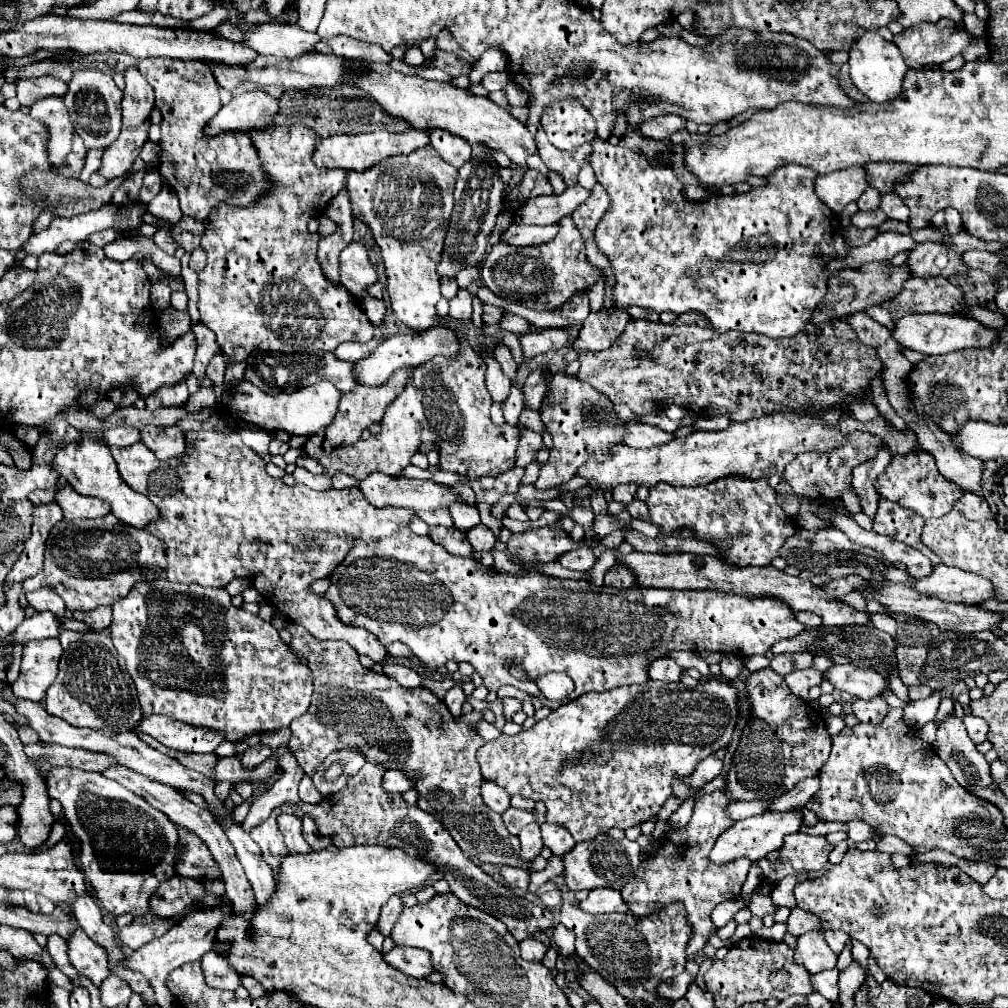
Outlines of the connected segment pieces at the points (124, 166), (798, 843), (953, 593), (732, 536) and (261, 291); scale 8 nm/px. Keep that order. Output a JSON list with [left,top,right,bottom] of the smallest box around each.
[[100,122,150,178],[754,834,832,882],[912,564,992,606],[646,478,796,566],[198,124,374,360]]

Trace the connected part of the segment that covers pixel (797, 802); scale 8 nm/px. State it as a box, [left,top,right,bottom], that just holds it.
[768,778,818,812]

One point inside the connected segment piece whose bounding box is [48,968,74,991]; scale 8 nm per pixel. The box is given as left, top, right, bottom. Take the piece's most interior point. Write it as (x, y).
(56, 977)

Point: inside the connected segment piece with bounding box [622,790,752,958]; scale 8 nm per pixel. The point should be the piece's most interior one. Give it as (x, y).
(680, 872)

